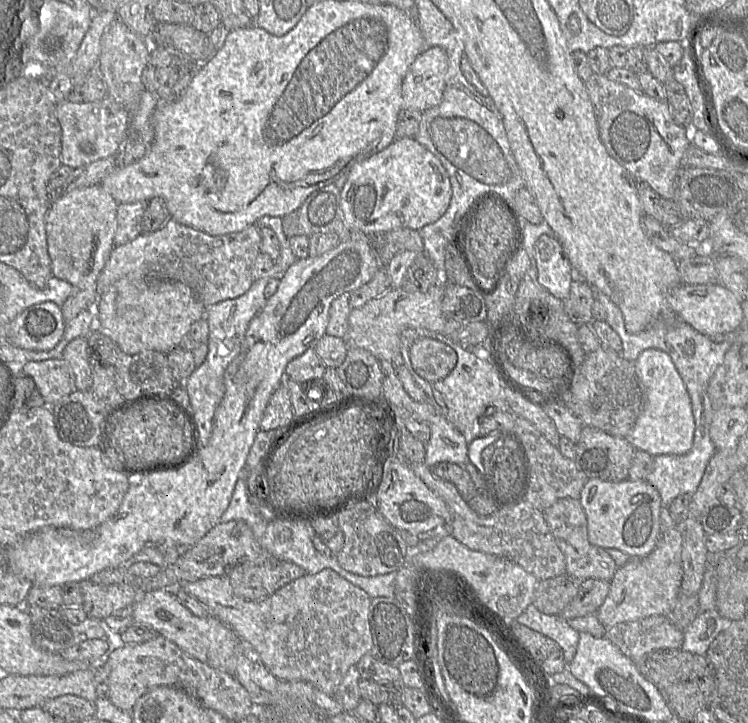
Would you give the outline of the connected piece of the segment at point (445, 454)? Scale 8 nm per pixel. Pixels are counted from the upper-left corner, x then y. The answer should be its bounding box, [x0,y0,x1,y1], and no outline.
[424,417,487,495]

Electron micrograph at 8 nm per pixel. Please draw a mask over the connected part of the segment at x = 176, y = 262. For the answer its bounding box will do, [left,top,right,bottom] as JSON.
[96,218,261,307]

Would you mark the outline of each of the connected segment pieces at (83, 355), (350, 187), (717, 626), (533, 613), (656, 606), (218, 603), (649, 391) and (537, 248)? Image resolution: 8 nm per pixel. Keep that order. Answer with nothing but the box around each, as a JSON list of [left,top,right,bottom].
[[63,337,92,391],[341,138,451,232],[681,609,732,656],[514,603,580,664],[596,523,683,627],[180,569,373,696],[626,348,695,457],[534,235,576,299]]

